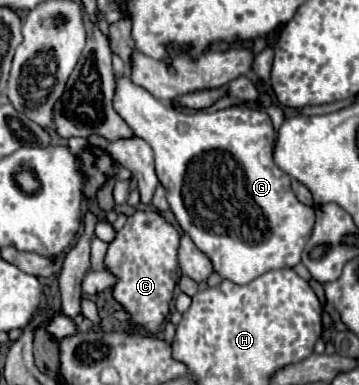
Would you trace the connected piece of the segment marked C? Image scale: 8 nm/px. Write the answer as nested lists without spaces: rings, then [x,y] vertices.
[[[135,211],[109,243],[105,255],[105,269],[117,277],[113,299],[131,315],[131,323],[135,327],[145,327],[151,335],[161,331],[163,321],[169,315],[177,283],[177,249],[179,233],[173,225],[155,211]]]

